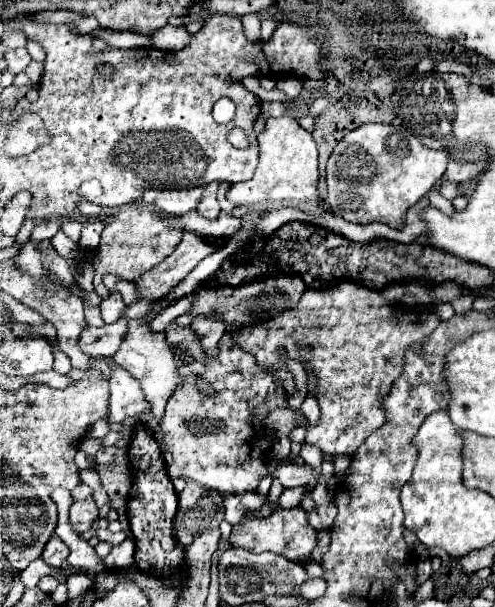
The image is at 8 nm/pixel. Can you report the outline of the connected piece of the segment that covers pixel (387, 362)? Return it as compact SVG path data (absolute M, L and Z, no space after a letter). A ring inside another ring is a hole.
M339 281L325 289L307 289L301 295L299 309L291 313L227 333L257 357L257 365L273 369L277 381L289 391L293 391L293 375L281 361L279 347L285 347L291 359L303 357L311 363L319 381L319 387L311 383L311 393L319 399L321 418L317 425L307 428L305 443L319 447L323 455L353 455L361 441L385 423L381 399L401 375L407 347L425 341L425 335L441 323L429 307L415 309L399 311L381 293L353 281ZM401 317L411 317L411 321L401 321Z

